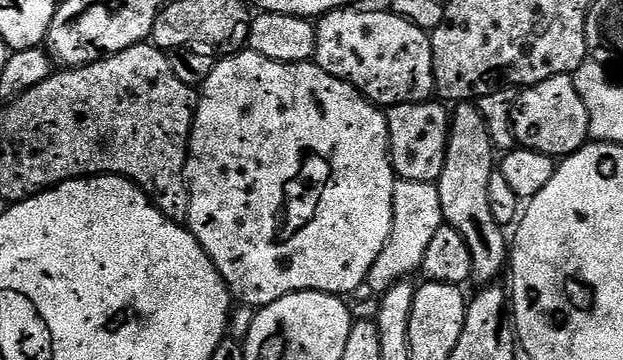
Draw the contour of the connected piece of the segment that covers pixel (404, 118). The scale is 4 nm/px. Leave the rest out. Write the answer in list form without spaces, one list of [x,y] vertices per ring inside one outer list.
[[[442,103],[395,104],[386,109],[387,129],[391,139],[391,165],[400,180],[429,182],[434,184],[441,178],[445,166],[447,139],[451,133],[451,118]]]

